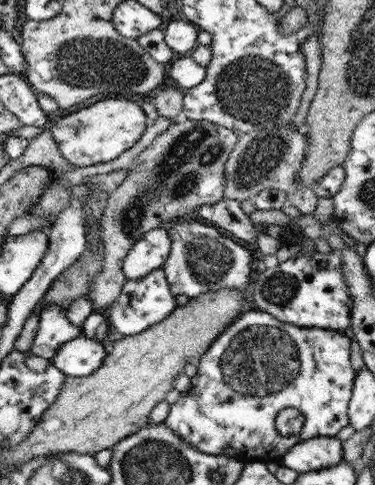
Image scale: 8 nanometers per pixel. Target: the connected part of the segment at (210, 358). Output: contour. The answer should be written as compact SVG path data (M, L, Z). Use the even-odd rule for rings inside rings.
M258 309L250 310L235 320L216 340L214 340L214 343L206 350L206 353L203 353L195 360L197 373L191 379L190 391L186 392L186 394L180 394L181 397L179 401L176 401L176 403L170 406L170 412L163 421L163 424L202 453L226 455L244 464L254 461L260 461L266 464L270 461L281 461L283 455L297 443L306 441L312 437L335 437L340 429L349 424L348 408L356 375L356 371L352 367L351 362L352 340L353 339L347 332L332 328L319 328L316 326L288 325L288 323L278 321L278 319L272 318L268 313L259 311ZM286 407L298 409L305 417L305 422L298 436L282 436L278 430L276 430L274 419L276 419L276 415L278 415L282 409L286 409Z

